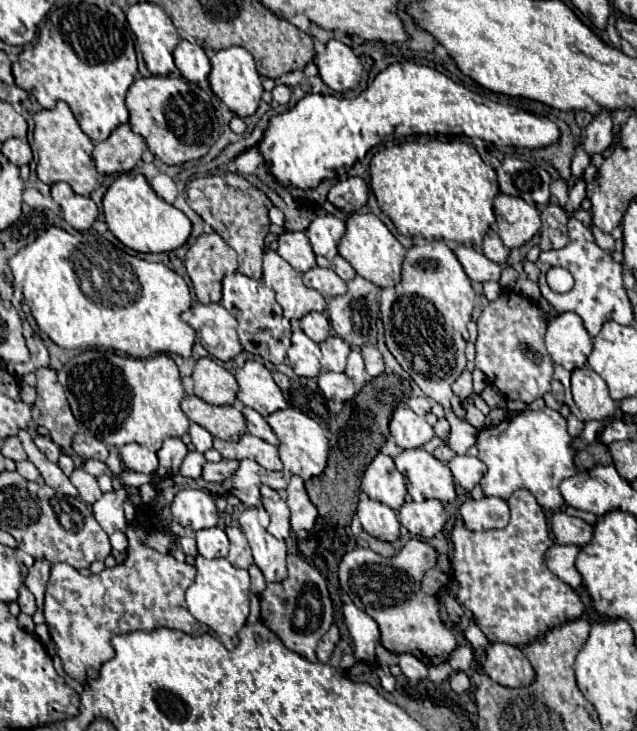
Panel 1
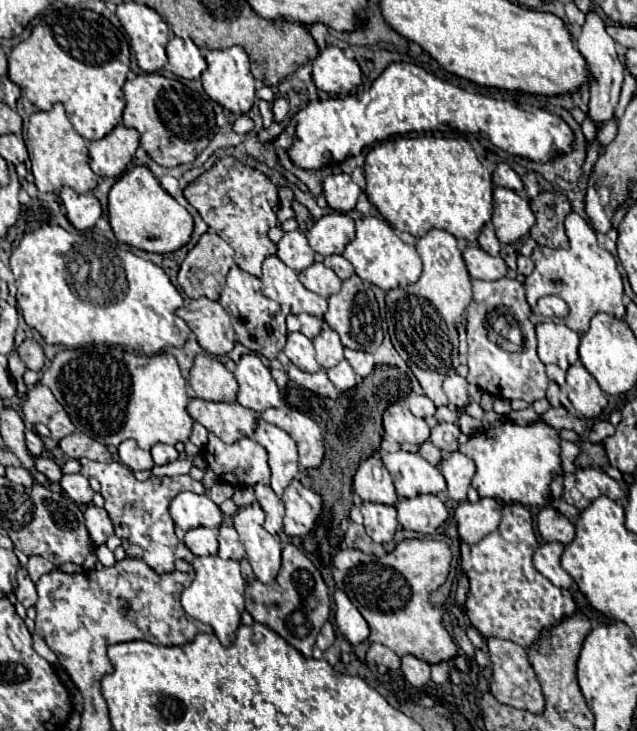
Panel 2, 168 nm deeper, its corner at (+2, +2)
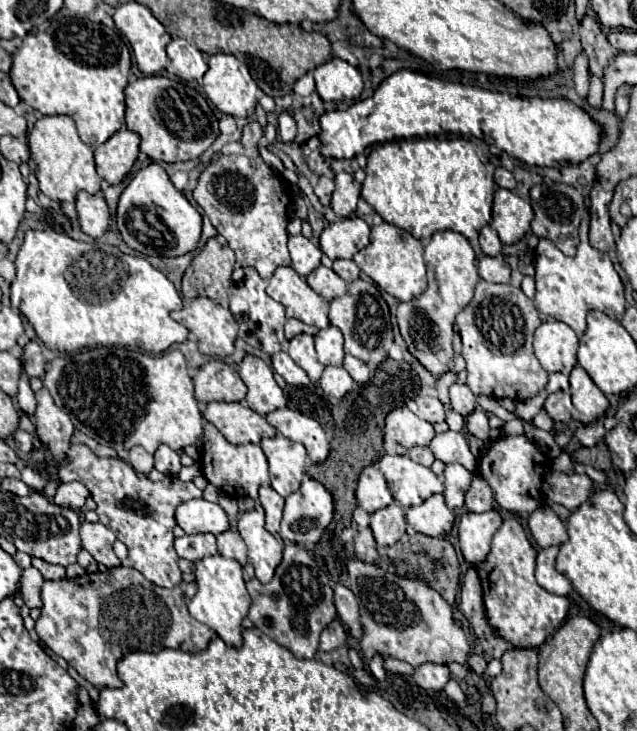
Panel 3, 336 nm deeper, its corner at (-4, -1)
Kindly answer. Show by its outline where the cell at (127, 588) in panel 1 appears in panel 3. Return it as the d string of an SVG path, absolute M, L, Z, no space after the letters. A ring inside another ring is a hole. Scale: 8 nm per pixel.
M110 568L104 572L84 574L80 578L46 580L42 588L42 614L36 620L36 634L40 640L60 658L64 658L72 668L78 670L82 678L94 684L98 690L120 688L122 682L116 674L116 662L130 652L160 652L164 648L178 648L186 652L200 652L208 646L214 632L194 620L188 614L188 602L196 594L196 584L180 584L172 590L160 588L148 582L138 570L132 568Z

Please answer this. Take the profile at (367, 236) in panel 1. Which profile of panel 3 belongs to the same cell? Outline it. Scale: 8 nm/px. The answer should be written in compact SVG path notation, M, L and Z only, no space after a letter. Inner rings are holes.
M382 222L380 226L372 226L370 244L354 256L354 262L382 290L386 290L390 296L398 298L400 302L414 300L426 290L426 264L422 258L422 244L420 240L416 240L406 230L400 230L398 226L386 222Z

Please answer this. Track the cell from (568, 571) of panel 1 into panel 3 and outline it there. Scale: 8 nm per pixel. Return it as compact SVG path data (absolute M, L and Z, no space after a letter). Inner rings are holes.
M550 546L544 550L538 550L538 558L536 558L536 582L558 596L568 596L568 592L572 590L572 584L568 582L568 578L564 574L560 574L554 568L556 562L556 554L558 554L558 546Z

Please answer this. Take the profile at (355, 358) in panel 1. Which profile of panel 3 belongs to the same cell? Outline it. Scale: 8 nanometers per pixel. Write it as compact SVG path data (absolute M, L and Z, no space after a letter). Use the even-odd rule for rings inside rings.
M326 366L320 378L320 388L334 398L342 398L344 394L348 394L354 384L356 382L350 378L350 374L340 366Z

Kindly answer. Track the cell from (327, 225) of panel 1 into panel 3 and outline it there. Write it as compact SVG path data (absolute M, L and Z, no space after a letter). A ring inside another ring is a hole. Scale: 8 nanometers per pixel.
M346 218L328 224L320 236L320 248L330 260L352 258L370 242L370 226L362 218Z

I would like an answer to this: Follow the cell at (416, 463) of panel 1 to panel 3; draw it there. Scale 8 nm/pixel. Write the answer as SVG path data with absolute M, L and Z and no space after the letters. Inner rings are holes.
M384 456L378 464L394 500L404 508L418 506L432 494L444 492L442 480L430 468L412 462L408 456Z

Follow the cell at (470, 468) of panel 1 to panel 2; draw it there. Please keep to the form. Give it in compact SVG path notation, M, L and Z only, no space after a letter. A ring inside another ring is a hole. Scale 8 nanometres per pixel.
M454 451L446 461L442 461L440 471L448 483L448 497L456 501L466 501L466 491L474 477L474 461L460 451Z

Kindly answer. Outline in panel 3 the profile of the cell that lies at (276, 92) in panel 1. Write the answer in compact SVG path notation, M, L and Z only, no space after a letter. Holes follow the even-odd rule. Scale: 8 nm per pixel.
M282 112L278 116L278 134L284 144L290 144L296 140L296 122L288 112Z

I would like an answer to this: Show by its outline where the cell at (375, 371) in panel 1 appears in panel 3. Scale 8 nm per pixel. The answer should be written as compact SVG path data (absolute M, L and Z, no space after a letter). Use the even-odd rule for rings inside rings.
M346 354L346 358L344 358L344 368L348 370L348 374L350 374L350 376L354 378L354 382L358 382L358 384L368 382L368 378L370 378L370 368L368 368L362 360L358 360L358 358L350 356L350 354Z

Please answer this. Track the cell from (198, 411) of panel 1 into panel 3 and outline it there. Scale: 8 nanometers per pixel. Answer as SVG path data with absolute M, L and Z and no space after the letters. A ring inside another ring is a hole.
M210 402L204 418L214 424L232 444L258 444L262 438L274 438L276 428L254 410L240 402Z

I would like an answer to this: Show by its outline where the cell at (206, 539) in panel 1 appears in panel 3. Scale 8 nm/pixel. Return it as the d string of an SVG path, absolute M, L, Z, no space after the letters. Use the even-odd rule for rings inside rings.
M192 534L192 536L176 538L174 548L180 558L186 558L190 562L198 562L206 556L218 554L216 552L216 538L212 534Z

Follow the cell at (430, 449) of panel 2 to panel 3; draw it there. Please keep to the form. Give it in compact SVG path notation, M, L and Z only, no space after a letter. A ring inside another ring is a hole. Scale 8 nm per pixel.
M416 446L416 448L410 448L408 450L408 458L412 458L414 462L422 464L422 466L430 466L434 462L434 456L430 452L430 448L422 448L422 446Z

